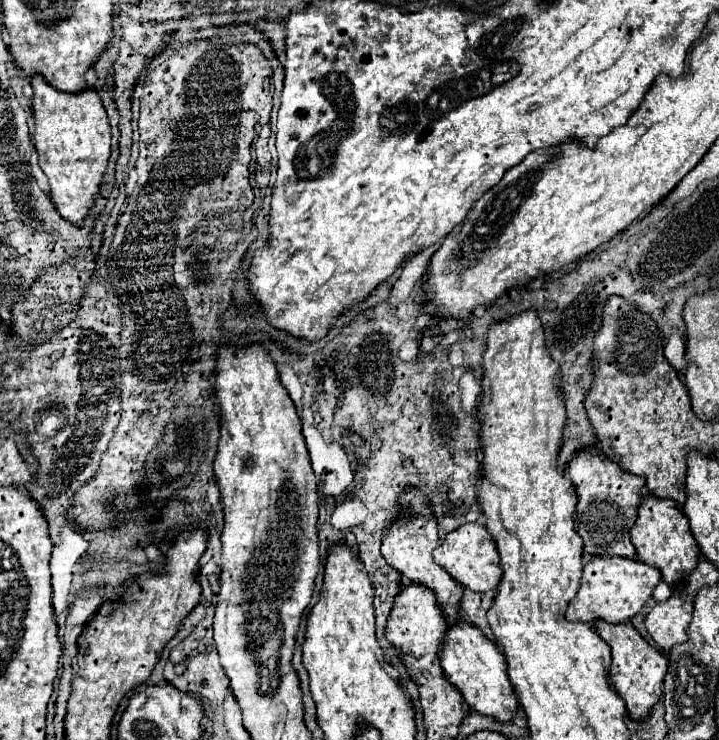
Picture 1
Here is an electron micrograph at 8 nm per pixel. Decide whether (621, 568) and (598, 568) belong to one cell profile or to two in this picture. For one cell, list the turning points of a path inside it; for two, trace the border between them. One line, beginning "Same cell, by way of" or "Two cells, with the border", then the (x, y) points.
Same cell, by way of (607, 566), (603, 563)

